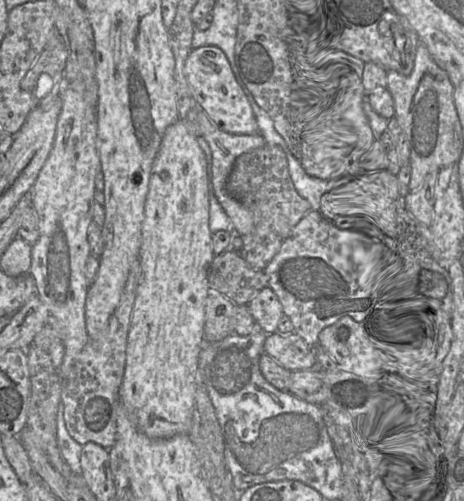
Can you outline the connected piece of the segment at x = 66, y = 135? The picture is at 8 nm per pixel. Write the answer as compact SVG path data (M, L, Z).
M69 86L63 88L61 98L62 109L58 117L54 144L31 191L32 206L39 218L39 238L32 245L29 274L35 280L36 295L61 326L65 351L58 371L61 378L66 378L74 358L90 340L85 323L85 303L90 285L85 276L86 262L90 255L87 233L93 221L91 203L95 200L94 194L97 190L95 178L97 173L102 171L102 167L97 148L97 109L92 105L87 105L83 96Z

